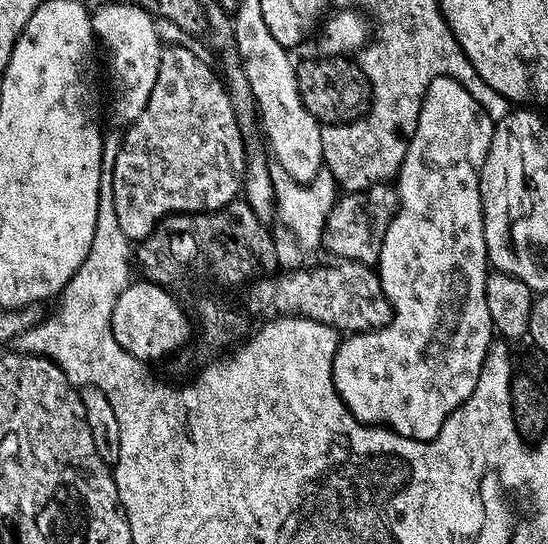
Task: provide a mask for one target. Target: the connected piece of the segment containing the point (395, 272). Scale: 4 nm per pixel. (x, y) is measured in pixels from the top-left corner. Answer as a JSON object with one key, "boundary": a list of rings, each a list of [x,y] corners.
{"boundary":[[[450,78],[430,83],[417,129],[406,141],[408,150],[394,185],[398,208],[378,262],[382,291],[392,304],[392,322],[384,329],[345,336],[337,344],[332,364],[332,382],[342,403],[365,425],[383,425],[415,441],[432,441],[453,410],[470,399],[478,383],[494,340],[490,307],[486,307],[490,262],[480,202],[480,169],[490,151],[493,128],[490,115],[474,103],[461,83]]]}

